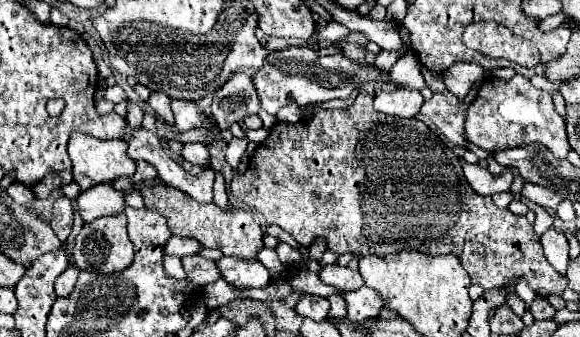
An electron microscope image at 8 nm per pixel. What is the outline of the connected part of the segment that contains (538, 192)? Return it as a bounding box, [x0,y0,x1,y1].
[521,183,563,209]

